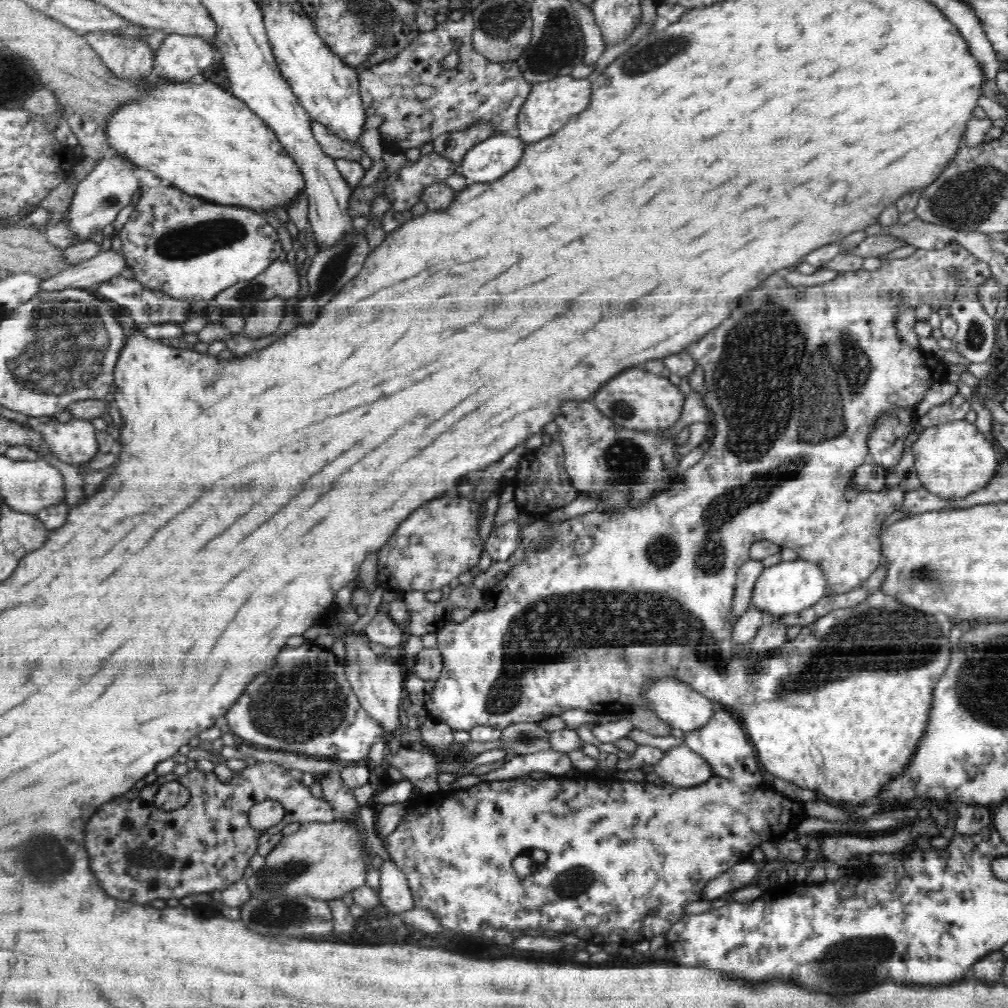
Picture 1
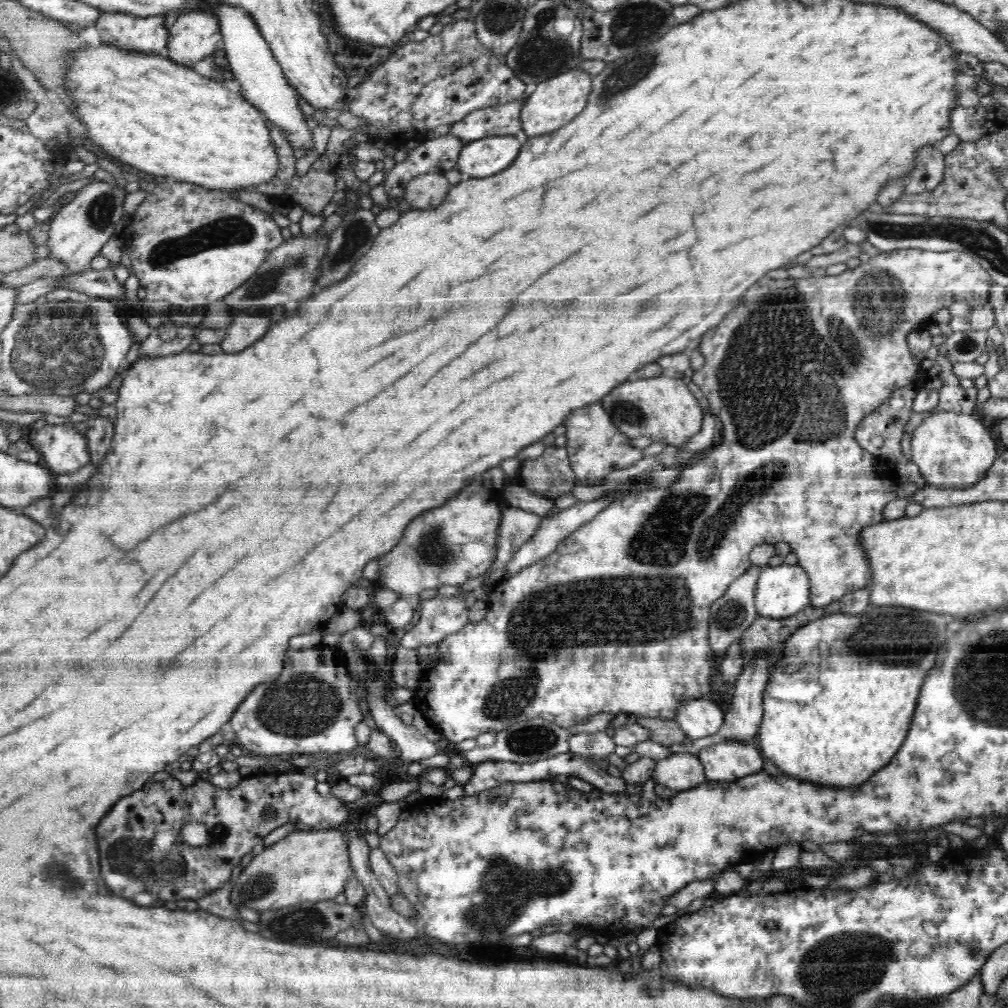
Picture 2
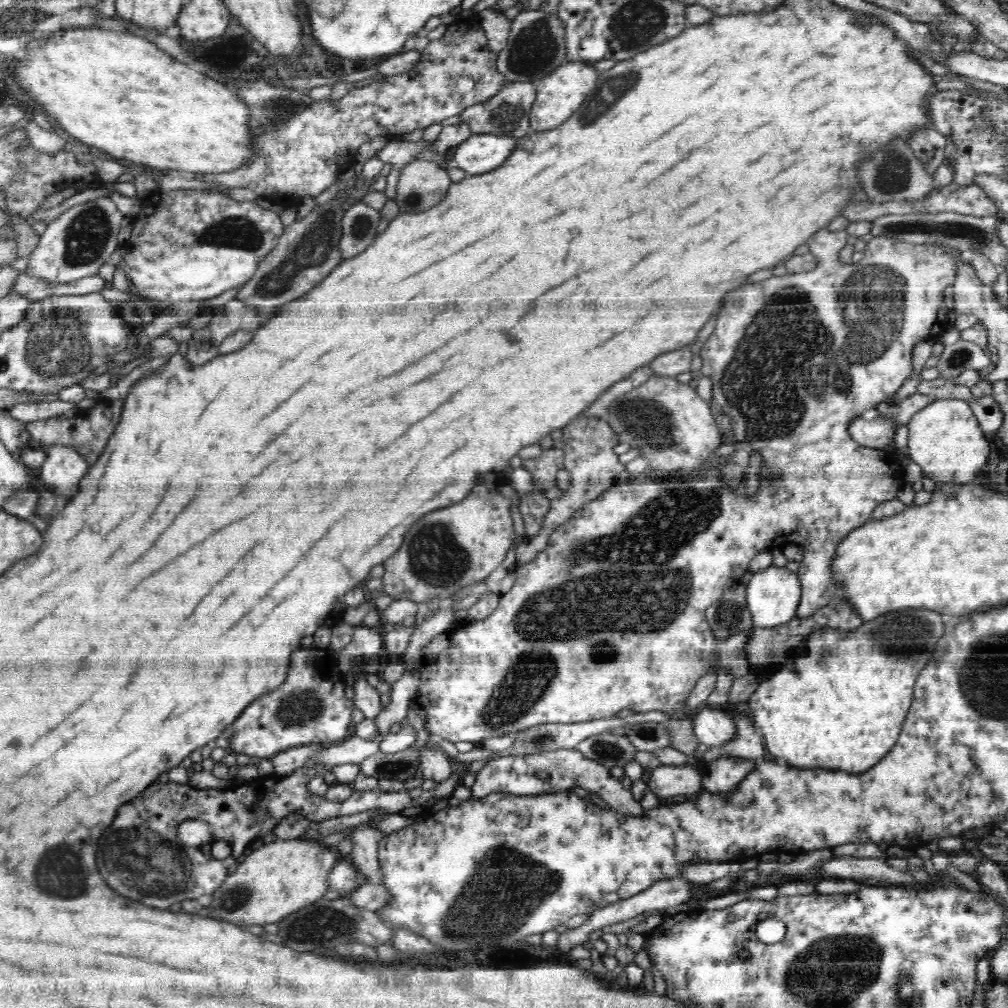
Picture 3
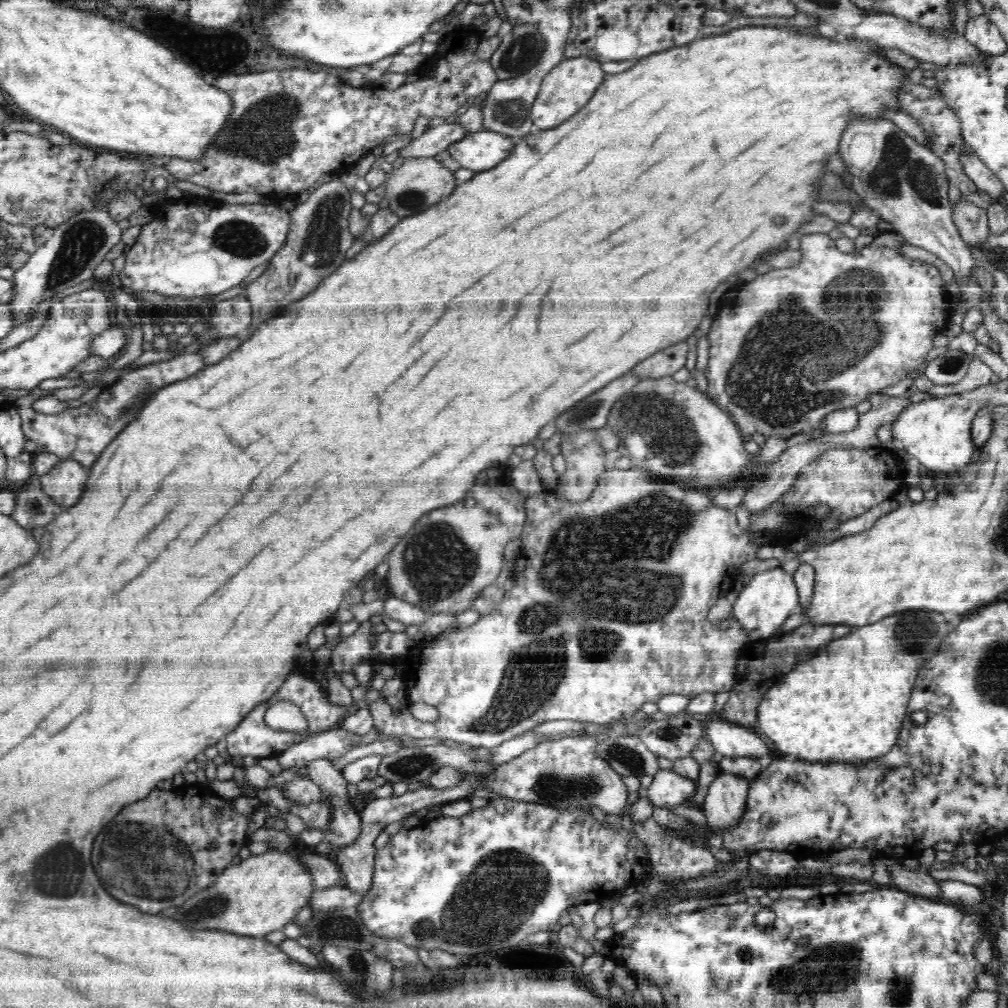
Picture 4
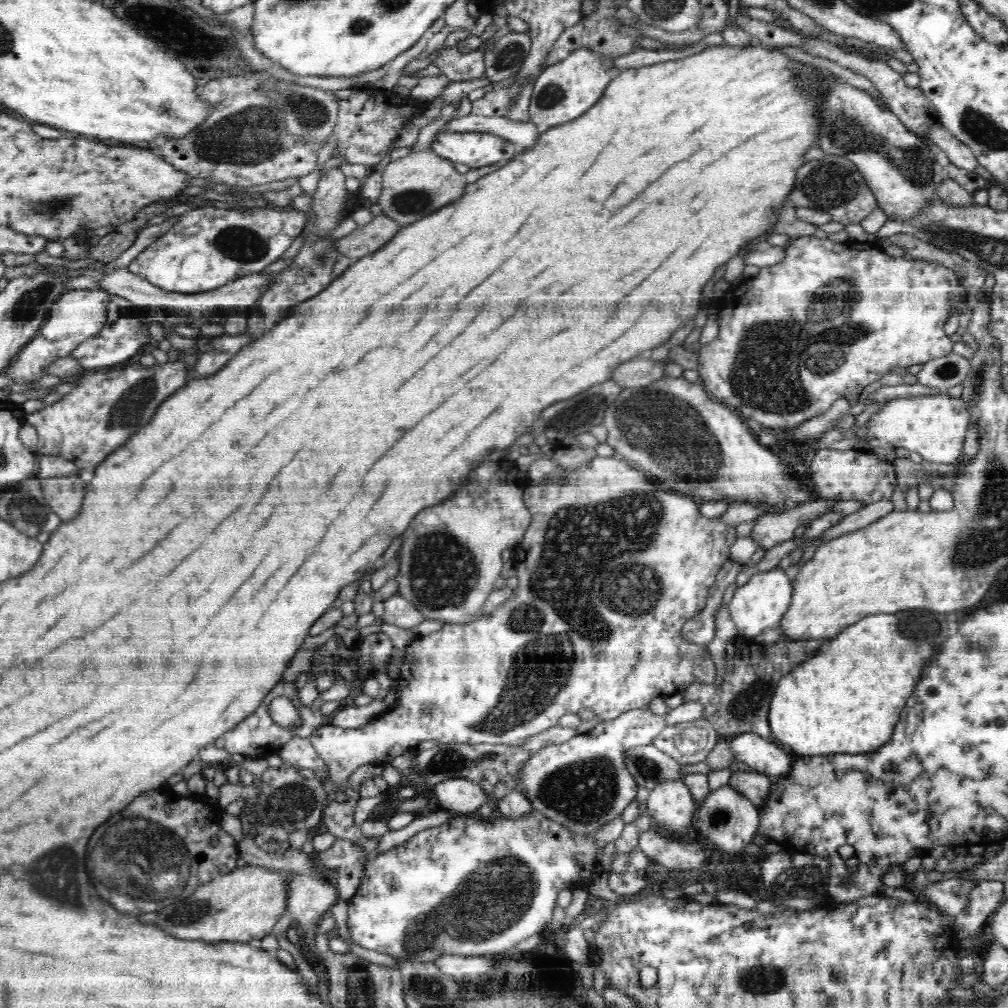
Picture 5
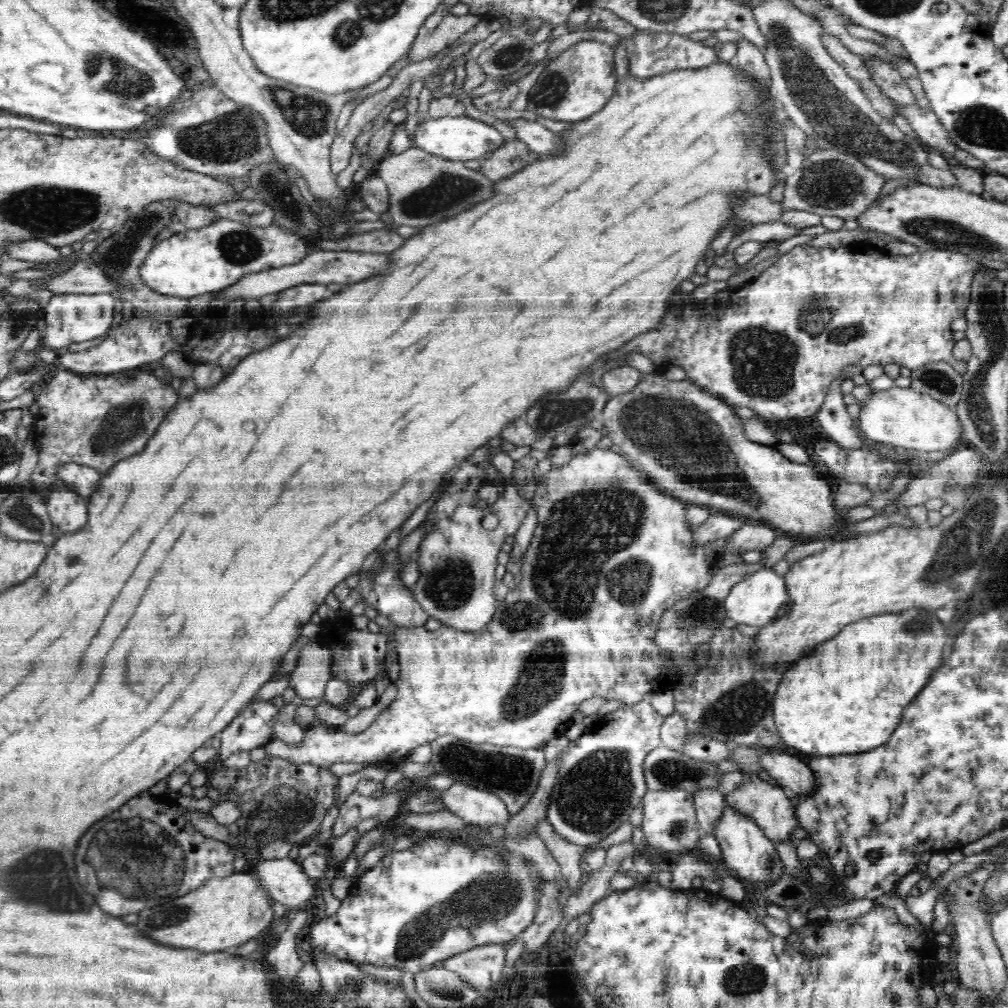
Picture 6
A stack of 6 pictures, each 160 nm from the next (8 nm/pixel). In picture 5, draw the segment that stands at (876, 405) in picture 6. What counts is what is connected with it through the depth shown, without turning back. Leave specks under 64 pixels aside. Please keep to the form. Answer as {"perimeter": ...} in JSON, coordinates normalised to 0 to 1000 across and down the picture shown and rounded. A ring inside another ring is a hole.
{"perimeter":[[[938,391],[925,393],[903,393],[887,395],[860,420],[862,431],[883,439],[888,444],[897,444],[903,449],[911,449],[923,459],[953,461],[958,430],[961,424],[960,404],[956,396],[944,395]]]}

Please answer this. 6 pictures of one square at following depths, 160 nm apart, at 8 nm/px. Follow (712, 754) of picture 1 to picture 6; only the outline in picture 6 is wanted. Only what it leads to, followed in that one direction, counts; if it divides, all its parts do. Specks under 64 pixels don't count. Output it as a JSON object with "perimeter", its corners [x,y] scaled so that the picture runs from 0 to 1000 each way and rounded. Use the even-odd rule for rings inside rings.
{"perimeter":[[[720,798],[716,808],[707,819],[707,828],[713,835],[716,853],[723,862],[730,863],[731,870],[738,870],[745,875],[770,875],[779,859],[770,845],[768,836],[756,825],[747,812],[726,803]]]}

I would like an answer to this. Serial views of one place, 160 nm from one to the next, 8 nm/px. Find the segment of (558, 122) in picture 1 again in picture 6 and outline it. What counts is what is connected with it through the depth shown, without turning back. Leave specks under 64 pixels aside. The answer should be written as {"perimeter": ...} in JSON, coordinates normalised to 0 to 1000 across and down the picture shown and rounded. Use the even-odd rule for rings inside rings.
{"perimeter":[[[577,40],[544,63],[525,91],[522,109],[556,121],[583,118],[602,105],[610,93],[611,80],[609,48],[597,42]]]}

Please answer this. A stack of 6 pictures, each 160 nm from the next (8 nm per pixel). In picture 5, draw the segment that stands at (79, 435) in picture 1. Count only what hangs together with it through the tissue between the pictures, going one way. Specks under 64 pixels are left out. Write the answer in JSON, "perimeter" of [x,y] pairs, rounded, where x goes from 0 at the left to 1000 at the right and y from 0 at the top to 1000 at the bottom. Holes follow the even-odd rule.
{"perimeter":[[[60,472],[40,475],[46,499],[62,514],[69,516],[79,508],[83,496],[83,478],[79,472]]]}

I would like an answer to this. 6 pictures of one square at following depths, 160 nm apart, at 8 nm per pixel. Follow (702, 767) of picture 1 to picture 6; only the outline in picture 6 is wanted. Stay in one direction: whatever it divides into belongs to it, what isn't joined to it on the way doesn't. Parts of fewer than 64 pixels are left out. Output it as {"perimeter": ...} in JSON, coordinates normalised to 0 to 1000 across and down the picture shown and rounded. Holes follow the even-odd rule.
{"perimeter":[[[666,782],[663,784],[641,785],[638,792],[639,827],[645,839],[657,841],[663,845],[683,845],[692,839],[692,831],[696,828],[689,805],[688,788],[686,786]]]}

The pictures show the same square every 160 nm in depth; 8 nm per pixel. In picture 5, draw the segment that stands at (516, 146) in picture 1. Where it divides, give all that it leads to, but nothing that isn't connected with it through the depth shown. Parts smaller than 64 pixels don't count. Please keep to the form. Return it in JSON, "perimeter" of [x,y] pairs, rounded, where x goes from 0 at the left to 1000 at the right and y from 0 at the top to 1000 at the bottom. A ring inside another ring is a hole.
{"perimeter":[[[439,128],[432,134],[428,148],[438,157],[469,167],[486,165],[510,155],[510,142],[488,131]]]}

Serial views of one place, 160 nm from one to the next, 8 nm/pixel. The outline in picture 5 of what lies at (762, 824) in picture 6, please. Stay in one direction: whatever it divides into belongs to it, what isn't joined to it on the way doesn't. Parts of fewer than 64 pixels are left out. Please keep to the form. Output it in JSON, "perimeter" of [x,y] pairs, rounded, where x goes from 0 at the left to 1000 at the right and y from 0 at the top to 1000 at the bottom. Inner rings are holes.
{"perimeter":[[[728,764],[723,773],[723,780],[746,795],[752,802],[757,799],[766,779],[767,776],[763,771],[750,765],[735,766],[733,764]]]}

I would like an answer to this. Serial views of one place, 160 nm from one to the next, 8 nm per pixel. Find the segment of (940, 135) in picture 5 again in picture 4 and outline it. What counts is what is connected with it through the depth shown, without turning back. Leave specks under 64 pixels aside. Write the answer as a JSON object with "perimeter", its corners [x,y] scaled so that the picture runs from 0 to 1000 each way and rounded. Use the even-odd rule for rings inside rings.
{"perimeter":[[[961,150],[960,153],[956,151],[952,160],[954,160],[956,171],[971,188],[979,190],[985,200],[996,199],[996,182],[990,179],[989,175],[981,169],[979,163],[976,163],[976,160],[972,159],[964,150]]]}

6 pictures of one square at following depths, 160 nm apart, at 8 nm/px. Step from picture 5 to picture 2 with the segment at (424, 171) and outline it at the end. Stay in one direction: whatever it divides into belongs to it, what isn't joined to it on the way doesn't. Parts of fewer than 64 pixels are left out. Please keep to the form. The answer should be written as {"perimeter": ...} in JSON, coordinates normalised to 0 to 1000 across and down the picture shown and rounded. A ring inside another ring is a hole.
{"perimeter":[[[418,172],[402,184],[400,197],[407,201],[409,207],[429,208],[440,200],[446,187],[438,172]]]}

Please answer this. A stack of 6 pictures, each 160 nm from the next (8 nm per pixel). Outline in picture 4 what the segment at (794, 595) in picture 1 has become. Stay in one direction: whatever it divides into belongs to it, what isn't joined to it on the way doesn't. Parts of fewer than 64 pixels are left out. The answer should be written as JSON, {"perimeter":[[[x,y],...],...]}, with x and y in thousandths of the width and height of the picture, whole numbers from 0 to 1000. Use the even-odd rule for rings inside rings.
{"perimeter":[[[774,562],[751,568],[741,575],[742,579],[727,599],[726,611],[736,620],[744,635],[766,632],[794,599],[787,570],[780,568]]]}

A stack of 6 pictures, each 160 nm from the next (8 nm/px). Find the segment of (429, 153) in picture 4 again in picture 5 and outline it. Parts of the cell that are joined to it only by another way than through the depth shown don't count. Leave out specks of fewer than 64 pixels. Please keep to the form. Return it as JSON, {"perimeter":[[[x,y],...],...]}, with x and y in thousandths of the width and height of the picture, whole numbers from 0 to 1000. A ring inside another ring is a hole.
{"perimeter":[[[468,112],[455,119],[444,120],[440,128],[459,131],[488,131],[506,141],[520,145],[521,148],[532,143],[536,133],[529,121],[512,121],[501,115],[476,115]]]}

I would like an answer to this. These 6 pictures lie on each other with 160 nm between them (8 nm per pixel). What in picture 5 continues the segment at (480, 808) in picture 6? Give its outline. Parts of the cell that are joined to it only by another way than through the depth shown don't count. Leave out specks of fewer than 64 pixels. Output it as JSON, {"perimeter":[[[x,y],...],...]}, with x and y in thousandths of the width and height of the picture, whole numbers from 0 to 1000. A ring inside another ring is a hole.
{"perimeter":[[[461,772],[442,773],[428,780],[428,783],[436,798],[448,806],[468,808],[478,798],[482,798],[481,784],[475,778]]]}

